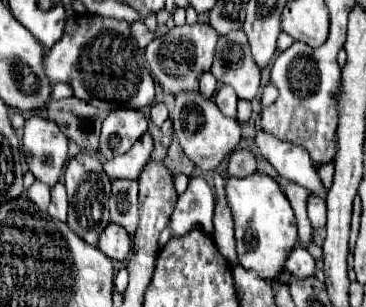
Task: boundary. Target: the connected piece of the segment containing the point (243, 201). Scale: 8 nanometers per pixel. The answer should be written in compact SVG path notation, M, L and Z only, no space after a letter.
M253 173L239 181L227 181L227 199L235 219L237 263L243 269L255 271L265 281L277 281L283 273L287 255L299 243L297 221L285 193L269 175Z

